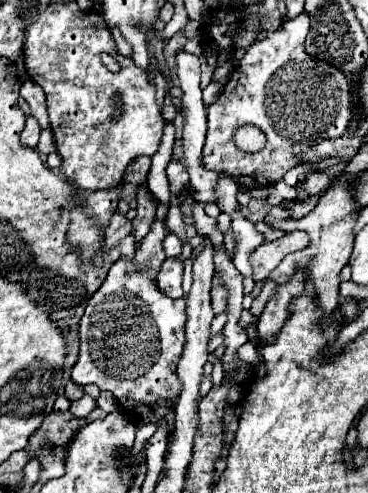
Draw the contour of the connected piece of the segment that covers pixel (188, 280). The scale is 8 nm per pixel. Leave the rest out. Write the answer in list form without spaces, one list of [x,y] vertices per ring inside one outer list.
[[[190,256],[187,260],[185,260],[184,263],[184,272],[183,272],[183,297],[185,298],[188,295],[188,292],[190,291],[190,288],[192,286],[192,265],[193,265],[193,257]]]

